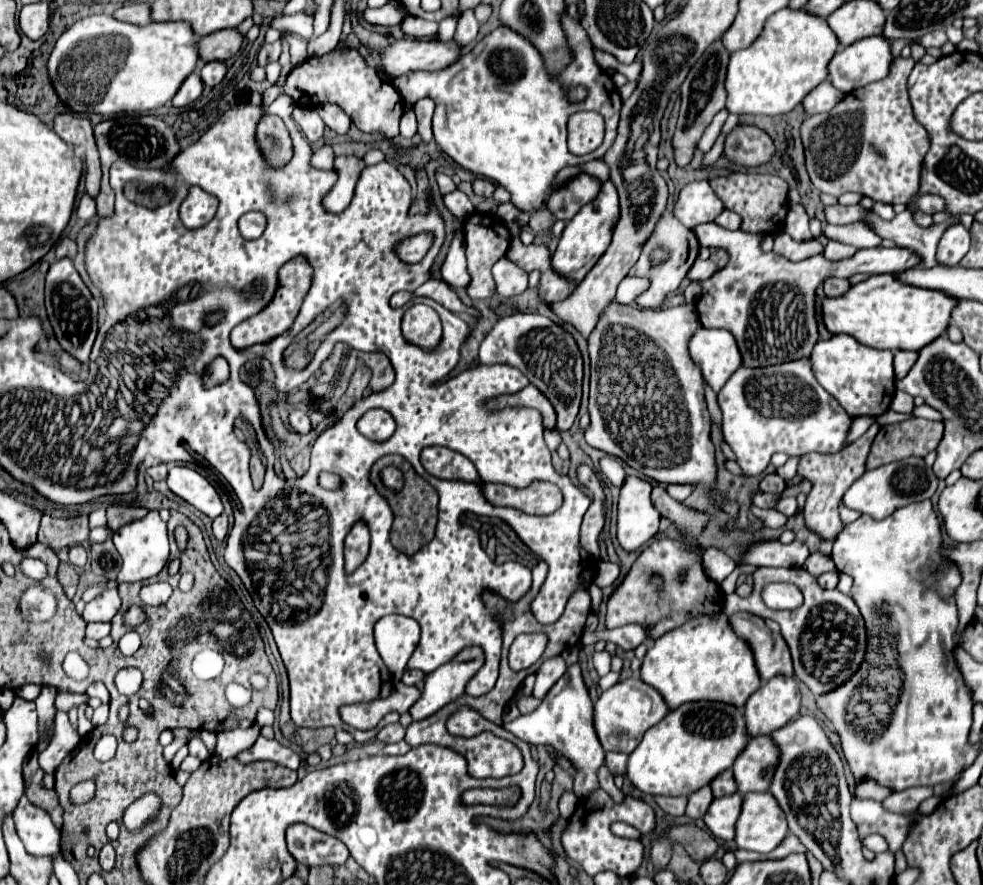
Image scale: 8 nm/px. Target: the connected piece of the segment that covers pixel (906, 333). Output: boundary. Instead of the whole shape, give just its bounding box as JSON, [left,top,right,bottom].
[822,275,956,351]

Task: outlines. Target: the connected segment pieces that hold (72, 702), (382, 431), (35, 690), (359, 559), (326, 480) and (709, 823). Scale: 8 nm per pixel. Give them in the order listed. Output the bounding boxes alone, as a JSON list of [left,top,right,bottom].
[[56,693,84,711],[358,409,396,441],[16,685,40,701],[344,521,370,573],[318,473,340,489],[704,793,742,841]]

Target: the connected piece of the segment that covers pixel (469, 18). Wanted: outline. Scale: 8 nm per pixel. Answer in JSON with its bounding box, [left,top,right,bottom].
[454,9,479,47]

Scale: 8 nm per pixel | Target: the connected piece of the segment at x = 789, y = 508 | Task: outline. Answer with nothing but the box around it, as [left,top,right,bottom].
[774,497,798,517]

